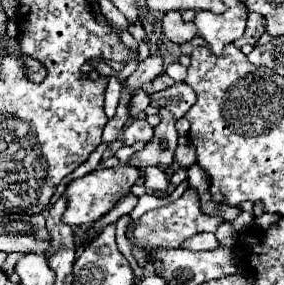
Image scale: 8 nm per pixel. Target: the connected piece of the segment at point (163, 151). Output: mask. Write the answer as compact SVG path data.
M161 108L159 116L161 116L161 122L155 126L153 140L141 152L137 152L135 158L131 158L133 166L145 168L145 166L173 164L173 154L177 146L177 130L175 130L177 118L167 108Z

